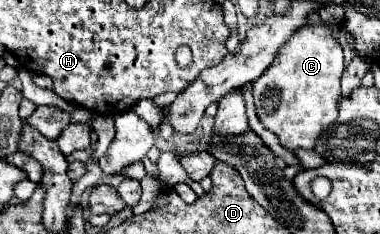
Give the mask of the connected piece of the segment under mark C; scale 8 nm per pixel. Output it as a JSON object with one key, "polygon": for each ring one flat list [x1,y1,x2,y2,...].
{"polygon":[[309,24,299,28,281,48,275,60,271,62,269,70,253,82,253,98,257,116,263,122,263,126,271,132,275,132,285,148,291,152,297,148,313,148,319,134,329,128,337,118,337,100,341,96,339,80,343,74,343,48,335,42,331,28,327,24]]}

